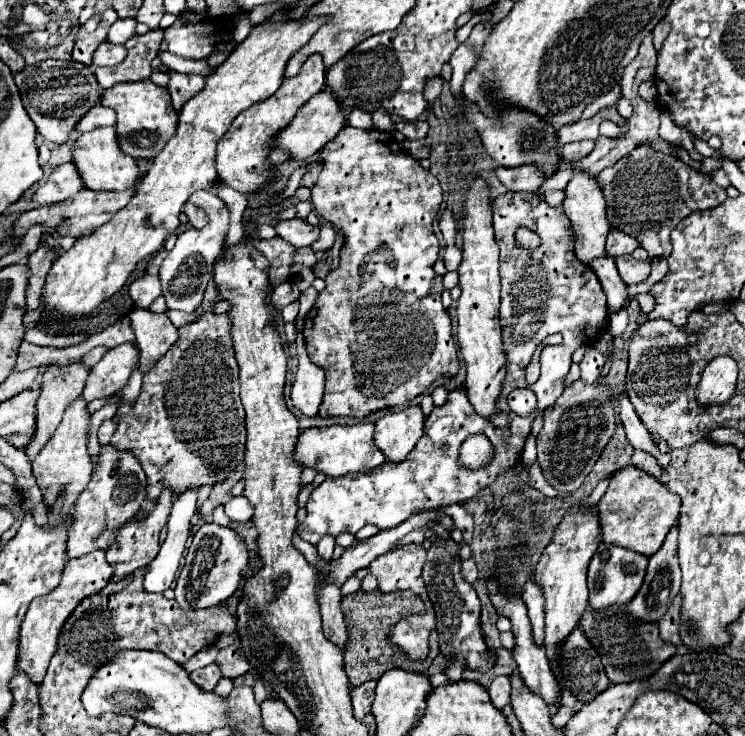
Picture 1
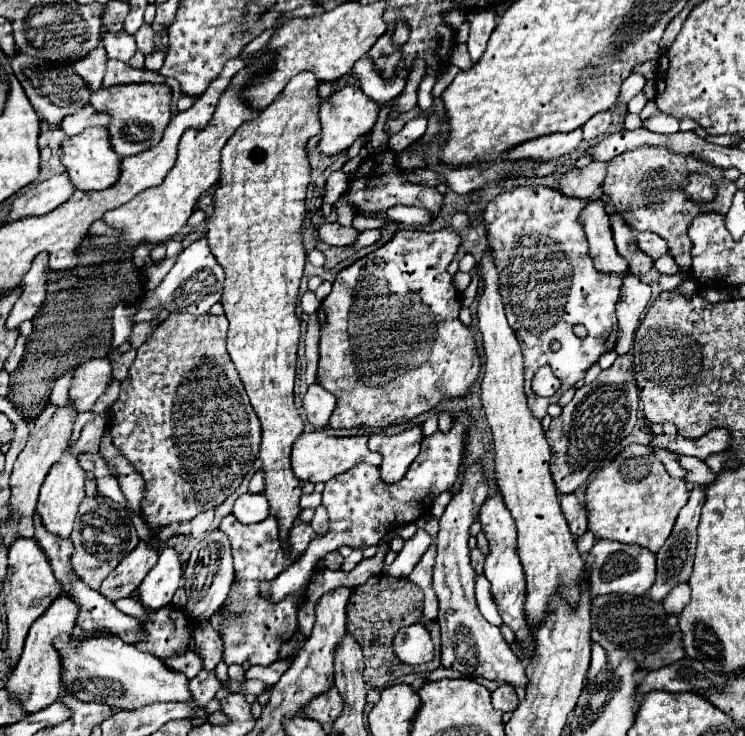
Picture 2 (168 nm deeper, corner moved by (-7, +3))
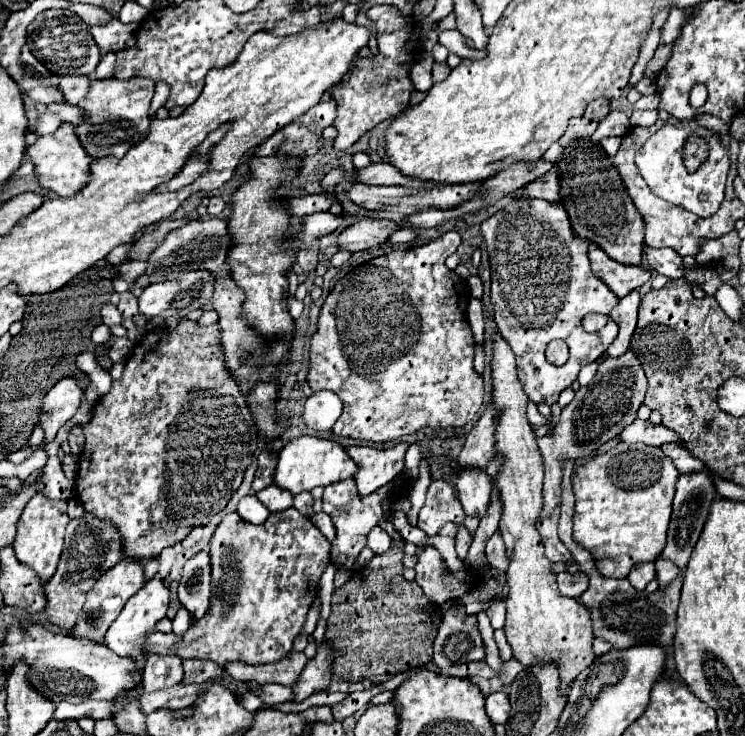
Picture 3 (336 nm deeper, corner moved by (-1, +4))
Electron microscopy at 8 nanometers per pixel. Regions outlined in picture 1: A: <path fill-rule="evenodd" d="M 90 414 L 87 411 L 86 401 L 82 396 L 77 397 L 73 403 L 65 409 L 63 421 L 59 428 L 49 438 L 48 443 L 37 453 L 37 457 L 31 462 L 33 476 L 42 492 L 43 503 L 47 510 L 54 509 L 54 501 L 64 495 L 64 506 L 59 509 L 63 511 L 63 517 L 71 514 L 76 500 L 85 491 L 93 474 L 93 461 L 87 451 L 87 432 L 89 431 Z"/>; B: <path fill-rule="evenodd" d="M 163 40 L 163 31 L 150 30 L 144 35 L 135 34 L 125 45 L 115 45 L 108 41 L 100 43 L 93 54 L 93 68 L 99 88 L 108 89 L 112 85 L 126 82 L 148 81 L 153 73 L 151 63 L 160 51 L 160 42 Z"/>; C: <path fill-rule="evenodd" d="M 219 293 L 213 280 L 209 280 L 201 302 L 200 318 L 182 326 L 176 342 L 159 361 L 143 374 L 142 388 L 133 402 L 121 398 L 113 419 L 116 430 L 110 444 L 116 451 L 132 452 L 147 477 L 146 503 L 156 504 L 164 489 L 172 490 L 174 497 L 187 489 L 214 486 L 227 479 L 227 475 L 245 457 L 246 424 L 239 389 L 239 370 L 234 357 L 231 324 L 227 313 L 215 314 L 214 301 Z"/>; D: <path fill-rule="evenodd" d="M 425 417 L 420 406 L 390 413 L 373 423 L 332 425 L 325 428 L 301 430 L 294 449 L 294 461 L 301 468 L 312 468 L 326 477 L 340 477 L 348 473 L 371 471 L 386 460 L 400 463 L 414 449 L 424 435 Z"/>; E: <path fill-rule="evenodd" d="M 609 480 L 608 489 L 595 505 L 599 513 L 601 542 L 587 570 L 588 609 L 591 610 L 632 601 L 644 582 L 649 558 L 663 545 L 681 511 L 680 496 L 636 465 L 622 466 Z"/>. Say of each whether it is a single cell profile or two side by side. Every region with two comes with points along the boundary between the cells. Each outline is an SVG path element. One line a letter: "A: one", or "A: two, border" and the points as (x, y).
A: one
B: two, border (125, 45), (127, 53), (118, 64), (99, 66), (94, 69)
C: one
D: two, border (374, 424), (372, 439), (376, 448), (386, 459)
E: two, border (601, 542), (630, 548), (648, 558)

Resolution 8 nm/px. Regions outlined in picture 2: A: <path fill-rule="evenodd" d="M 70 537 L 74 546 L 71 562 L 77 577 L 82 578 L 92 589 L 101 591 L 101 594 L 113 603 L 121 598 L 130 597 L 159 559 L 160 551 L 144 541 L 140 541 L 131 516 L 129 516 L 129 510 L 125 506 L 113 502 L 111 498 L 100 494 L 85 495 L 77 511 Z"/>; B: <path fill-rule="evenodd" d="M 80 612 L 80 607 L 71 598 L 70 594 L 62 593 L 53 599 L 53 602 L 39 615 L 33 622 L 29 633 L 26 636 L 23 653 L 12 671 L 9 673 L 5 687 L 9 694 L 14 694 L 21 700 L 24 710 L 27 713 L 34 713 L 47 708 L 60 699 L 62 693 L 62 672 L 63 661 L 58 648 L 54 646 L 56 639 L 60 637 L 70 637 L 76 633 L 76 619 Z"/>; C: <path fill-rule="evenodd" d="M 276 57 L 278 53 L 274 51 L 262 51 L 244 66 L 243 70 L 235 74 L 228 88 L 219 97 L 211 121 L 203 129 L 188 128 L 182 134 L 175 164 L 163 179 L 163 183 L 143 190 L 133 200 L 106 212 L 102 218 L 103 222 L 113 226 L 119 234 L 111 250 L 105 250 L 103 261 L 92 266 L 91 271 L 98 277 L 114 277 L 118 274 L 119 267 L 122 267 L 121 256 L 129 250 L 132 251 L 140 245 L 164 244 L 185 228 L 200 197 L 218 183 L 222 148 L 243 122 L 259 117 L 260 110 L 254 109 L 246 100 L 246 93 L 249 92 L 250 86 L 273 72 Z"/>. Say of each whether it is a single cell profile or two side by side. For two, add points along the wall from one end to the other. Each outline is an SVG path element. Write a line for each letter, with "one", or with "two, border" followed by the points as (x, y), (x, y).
A: two, border (140, 541), (102, 579), (98, 589)
B: one
C: one

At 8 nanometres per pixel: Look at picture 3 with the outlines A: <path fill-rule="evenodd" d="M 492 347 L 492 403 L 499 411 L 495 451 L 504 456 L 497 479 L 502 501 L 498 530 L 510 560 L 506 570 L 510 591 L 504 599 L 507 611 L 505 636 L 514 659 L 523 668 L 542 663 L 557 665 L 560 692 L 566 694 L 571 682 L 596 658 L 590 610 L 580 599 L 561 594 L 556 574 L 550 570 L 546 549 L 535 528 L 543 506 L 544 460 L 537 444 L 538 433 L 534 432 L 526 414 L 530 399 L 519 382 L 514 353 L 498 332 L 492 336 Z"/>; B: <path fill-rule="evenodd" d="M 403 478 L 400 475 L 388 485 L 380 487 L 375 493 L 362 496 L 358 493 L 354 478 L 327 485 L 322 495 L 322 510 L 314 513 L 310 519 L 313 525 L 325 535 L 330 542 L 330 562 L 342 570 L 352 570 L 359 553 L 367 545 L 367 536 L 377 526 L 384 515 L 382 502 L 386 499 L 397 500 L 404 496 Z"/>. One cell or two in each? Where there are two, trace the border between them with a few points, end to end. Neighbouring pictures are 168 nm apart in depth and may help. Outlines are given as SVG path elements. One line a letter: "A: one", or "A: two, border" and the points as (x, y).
A: one
B: two, border (323, 511), (329, 516), (335, 531), (332, 542)

